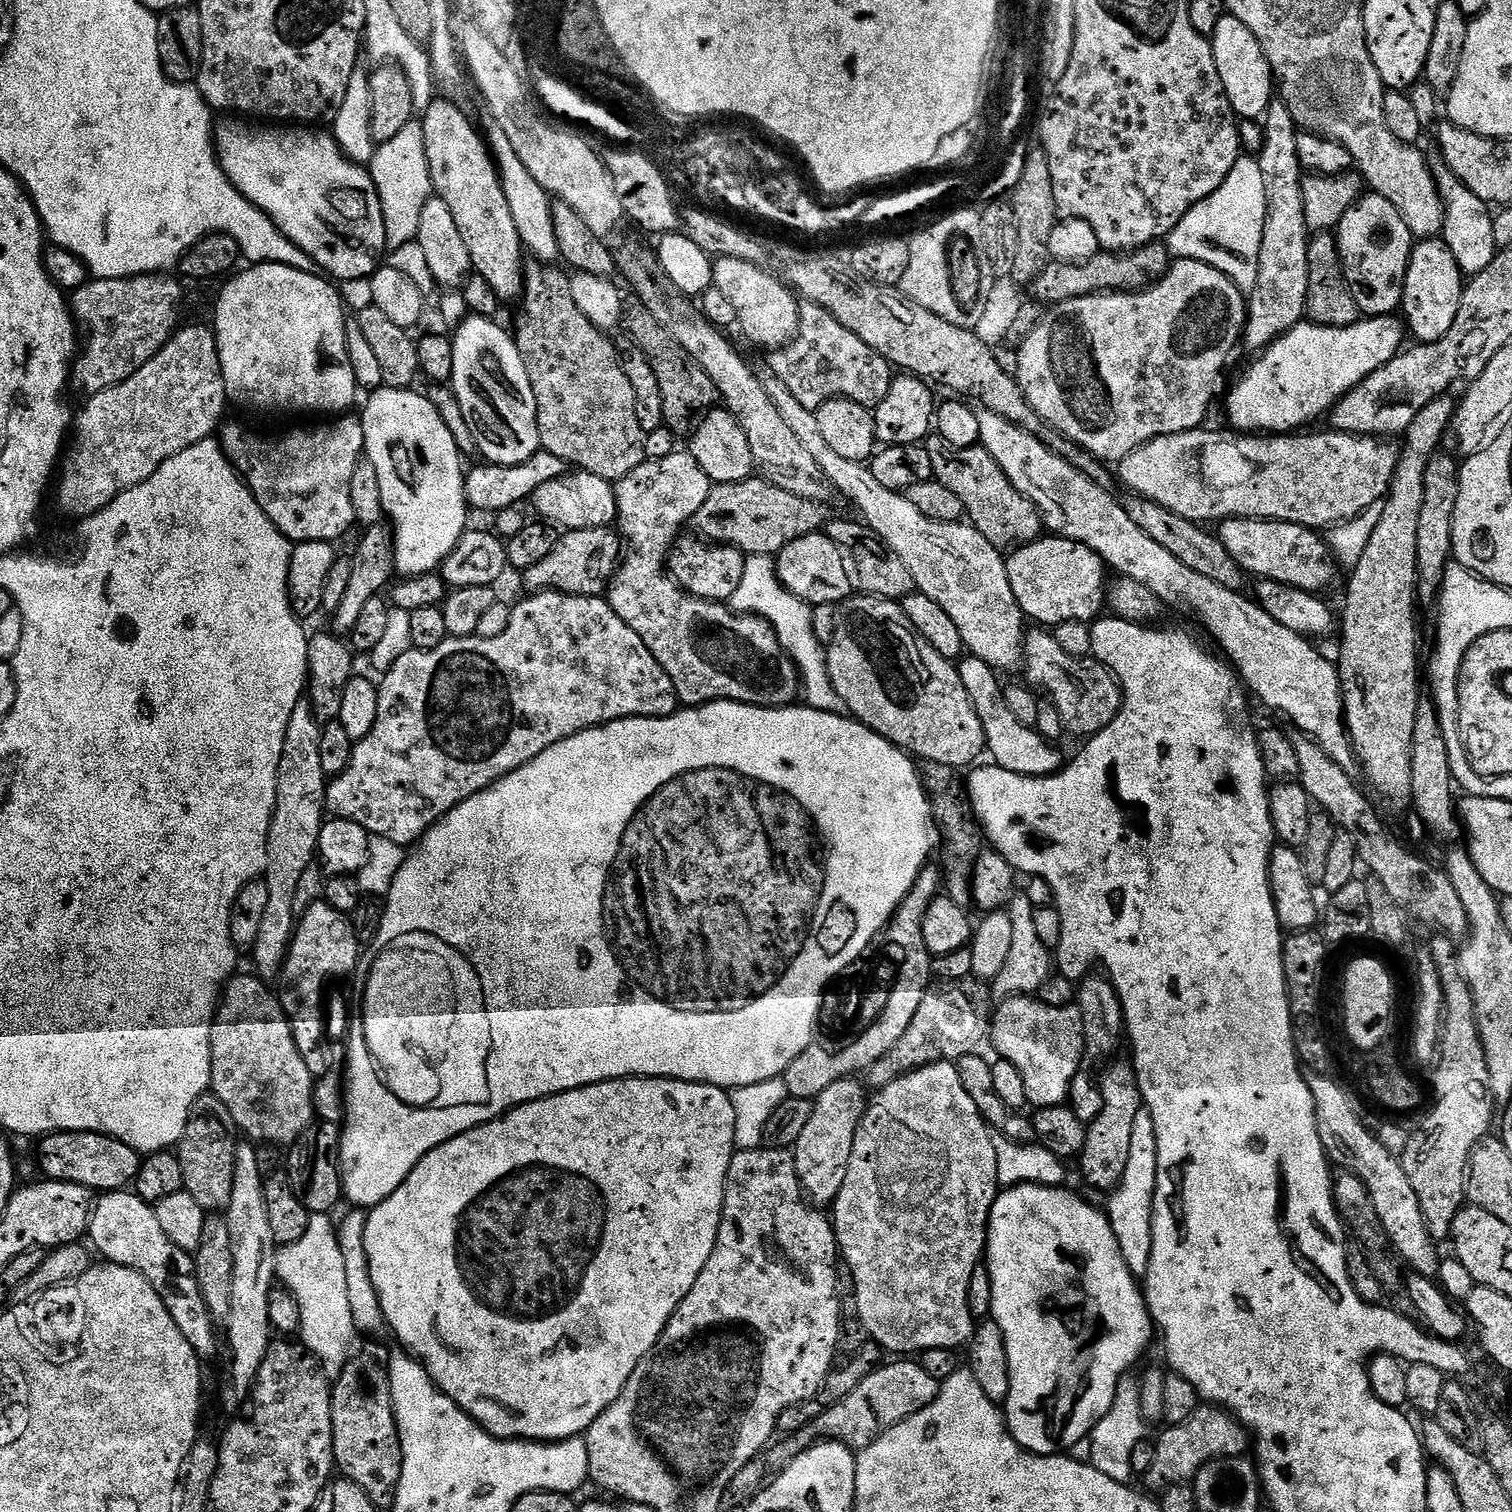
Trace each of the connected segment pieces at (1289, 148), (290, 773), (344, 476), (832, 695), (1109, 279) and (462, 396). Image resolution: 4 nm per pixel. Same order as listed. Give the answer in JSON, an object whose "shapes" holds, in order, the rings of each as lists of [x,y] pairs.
{"shapes":[[[[1273,99],[1262,117],[1264,145],[1258,159],[1262,186],[1266,186],[1266,222],[1262,230],[1262,250],[1258,254],[1258,282],[1247,297],[1248,319],[1244,322],[1243,347],[1263,350],[1279,336],[1285,336],[1305,319],[1308,310],[1310,262],[1306,206],[1302,198],[1305,171],[1298,158],[1298,129],[1283,100]]],[[[301,698],[290,714],[290,726],[286,726],[284,757],[276,779],[276,813],[268,831],[268,870],[266,883],[270,890],[270,902],[258,930],[258,942],[252,945],[250,955],[260,964],[283,965],[288,957],[288,945],[296,931],[298,914],[294,910],[294,894],[302,874],[317,859],[320,831],[326,819],[326,777],[322,770],[323,727],[312,713],[312,703]]],[[[344,414],[332,418],[329,424],[316,424],[313,428],[292,428],[281,436],[259,436],[247,432],[240,424],[225,423],[219,429],[218,439],[226,458],[254,494],[258,506],[274,522],[274,526],[290,542],[326,542],[340,540],[356,524],[354,501],[350,498],[350,481],[354,470],[360,464],[364,451],[364,425],[359,415]]],[[[748,556],[746,571],[742,574],[742,583],[734,590],[730,607],[733,612],[742,612],[749,616],[760,616],[768,621],[780,640],[780,646],[797,666],[802,681],[802,696],[807,707],[823,712],[845,711],[845,704],[834,688],[828,673],[828,654],[825,645],[816,637],[816,628],[812,625],[813,609],[784,587],[776,572],[776,561],[770,556]]],[[[1164,242],[1147,244],[1127,254],[1101,250],[1097,256],[1083,260],[1081,264],[1067,264],[1061,260],[1048,263],[1042,274],[1038,274],[1038,278],[1032,281],[1030,291],[1044,306],[1061,304],[1070,298],[1086,298],[1102,292],[1142,292],[1167,276],[1173,263],[1174,257]]],[[[469,315],[463,324],[455,329],[456,336],[451,337],[452,349],[454,350],[454,374],[450,381],[452,393],[458,398],[458,406],[462,406],[462,414],[468,417],[468,425],[474,434],[474,442],[476,443],[476,452],[484,455],[483,459],[490,464],[521,464],[526,462],[536,452],[541,451],[540,435],[538,434],[538,414],[536,413],[536,399],[534,398],[534,390],[530,386],[530,374],[526,374],[526,362],[522,358],[522,354],[518,350],[513,333],[508,332],[500,324],[495,324],[495,319],[488,319],[484,316]]]]}

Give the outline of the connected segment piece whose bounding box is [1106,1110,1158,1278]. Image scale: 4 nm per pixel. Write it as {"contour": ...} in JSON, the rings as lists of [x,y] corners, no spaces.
{"contour":[[[1141,1110],[1134,1118],[1134,1135],[1130,1142],[1130,1162],[1122,1182],[1111,1193],[1112,1201],[1106,1205],[1108,1221],[1120,1243],[1122,1258],[1130,1266],[1133,1276],[1143,1278],[1148,1273],[1152,1253],[1152,1207],[1158,1178],[1158,1138],[1154,1134],[1154,1122],[1147,1110]]]}

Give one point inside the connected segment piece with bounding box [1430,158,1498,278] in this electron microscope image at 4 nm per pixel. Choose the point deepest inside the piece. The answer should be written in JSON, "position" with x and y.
{"position":[1468,232]}

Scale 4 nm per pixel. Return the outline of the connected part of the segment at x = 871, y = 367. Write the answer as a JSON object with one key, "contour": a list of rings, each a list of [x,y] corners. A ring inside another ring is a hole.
{"contour":[[[807,302],[800,304],[800,329],[796,332],[796,339],[775,349],[769,356],[772,356],[768,360],[772,367],[771,375],[780,380],[786,390],[790,390],[790,394],[794,394],[798,402],[802,402],[802,406],[813,410],[821,408],[828,400],[837,398],[853,400],[863,408],[874,410],[882,402],[882,398],[886,398],[894,379],[894,369],[886,358],[882,358],[882,354],[866,346],[866,342],[862,342],[858,334],[846,330],[846,326],[842,326],[842,322],[835,320],[822,306]]]}

